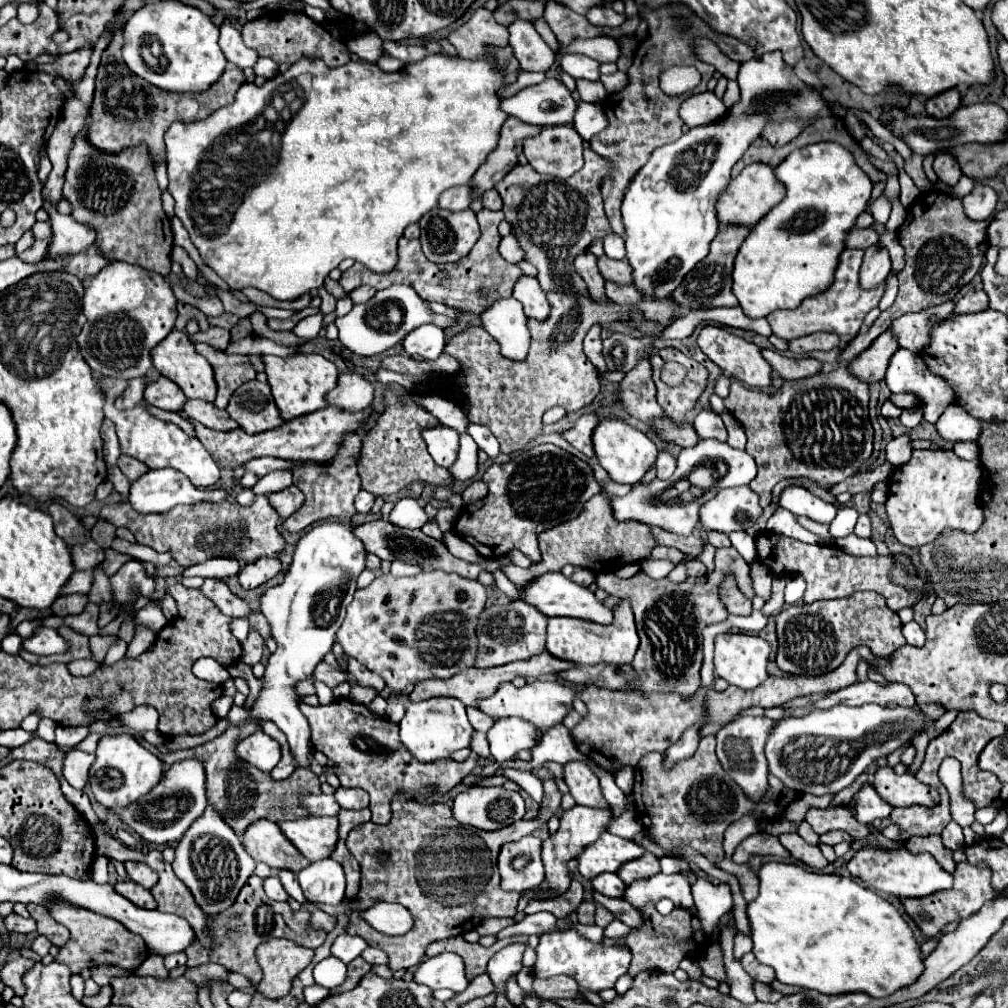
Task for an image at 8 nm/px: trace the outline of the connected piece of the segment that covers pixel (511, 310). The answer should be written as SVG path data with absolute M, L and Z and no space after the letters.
M515 298L497 300L483 314L483 328L497 340L501 356L509 360L525 360L529 350L527 316Z

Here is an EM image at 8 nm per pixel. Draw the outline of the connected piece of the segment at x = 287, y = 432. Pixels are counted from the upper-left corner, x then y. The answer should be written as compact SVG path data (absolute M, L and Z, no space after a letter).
M327 406L313 414L305 414L305 416L293 418L289 422L283 422L279 428L273 428L273 430L261 432L261 434L247 434L247 432L241 432L241 428L231 430L231 432L217 432L217 430L209 430L207 426L193 422L193 420L191 420L191 424L195 426L201 444L207 448L207 452L211 452L211 456L219 468L237 468L237 466L243 466L245 462L249 462L251 458L259 458L259 456L275 456L275 458L295 460L295 462L309 462L309 460L311 462L327 462L327 460L335 458L345 436L355 434L361 428L361 424L371 416L371 412L373 412L371 406L361 412L349 412L349 410L343 410L337 406Z

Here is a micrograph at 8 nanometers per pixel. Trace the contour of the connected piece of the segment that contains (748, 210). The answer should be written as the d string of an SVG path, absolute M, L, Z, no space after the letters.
M751 164L737 178L731 178L729 188L717 200L717 220L721 226L755 226L779 200L785 196L785 186L777 182L775 170L767 164Z

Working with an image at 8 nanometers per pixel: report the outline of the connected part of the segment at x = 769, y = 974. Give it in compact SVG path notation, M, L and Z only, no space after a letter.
M751 952L745 954L745 956L741 958L741 966L743 966L743 970L745 970L755 982L771 984L771 982L775 980L775 972L773 972L773 968L765 966L765 964L759 964L757 958L755 958Z

